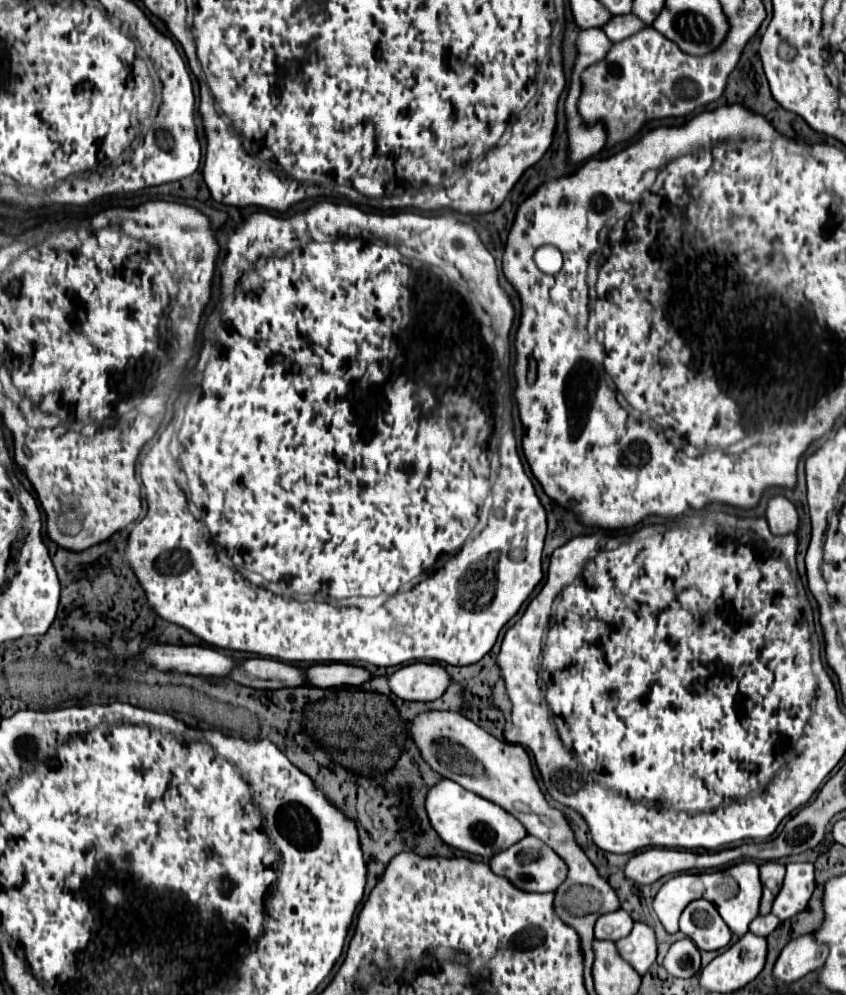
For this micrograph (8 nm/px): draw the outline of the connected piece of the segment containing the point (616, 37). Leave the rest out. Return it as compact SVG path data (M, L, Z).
M616 15L616 17L612 17L612 21L610 23L606 23L602 29L604 29L604 33L614 41L614 43L618 43L618 41L624 41L626 37L632 37L634 33L638 33L638 31L642 31L642 29L646 29L648 25L642 21L642 19L638 19L638 17L632 17L632 15Z

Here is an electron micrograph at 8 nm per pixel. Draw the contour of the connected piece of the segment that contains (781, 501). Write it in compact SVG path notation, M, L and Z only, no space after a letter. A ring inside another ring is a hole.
M776 495L776 497L772 497L768 501L766 521L768 521L770 531L774 535L796 533L796 529L798 529L798 513L796 513L796 507L786 497Z

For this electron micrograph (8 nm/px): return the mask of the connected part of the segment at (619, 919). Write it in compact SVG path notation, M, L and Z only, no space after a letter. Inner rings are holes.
M618 909L618 911L614 911L614 913L606 913L604 917L600 917L600 919L596 921L594 935L596 935L596 939L618 941L618 939L622 939L622 937L626 937L626 935L630 933L632 925L634 925L632 917L630 917L626 911Z

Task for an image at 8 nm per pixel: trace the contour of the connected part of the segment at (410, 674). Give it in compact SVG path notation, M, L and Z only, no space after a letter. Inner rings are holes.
M412 663L388 677L392 691L406 701L436 701L450 685L448 671L438 663Z

